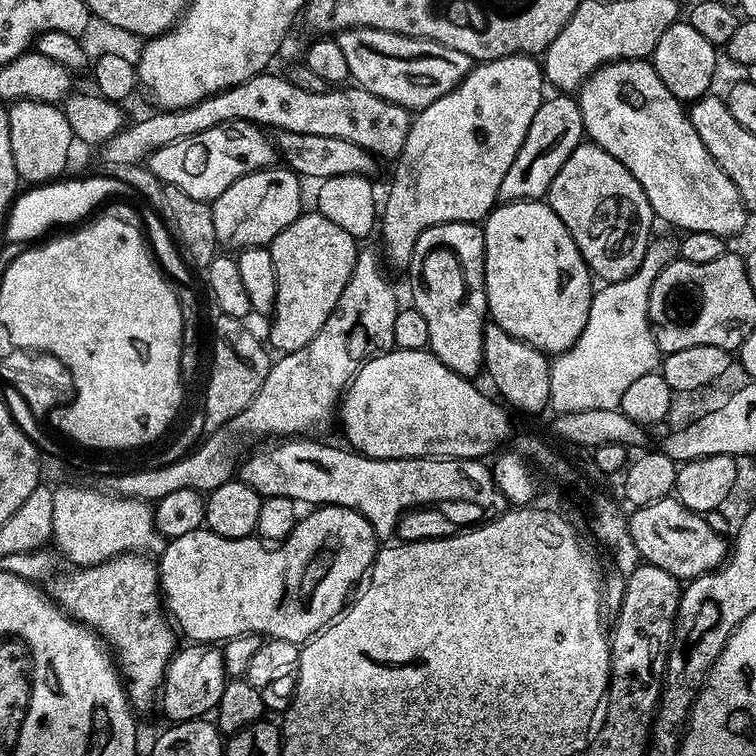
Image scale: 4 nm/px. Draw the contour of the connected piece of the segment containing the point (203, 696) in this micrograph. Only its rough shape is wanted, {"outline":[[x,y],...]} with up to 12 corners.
{"outline":[[215,644],[168,661],[158,708],[169,721],[219,709],[229,676]]}

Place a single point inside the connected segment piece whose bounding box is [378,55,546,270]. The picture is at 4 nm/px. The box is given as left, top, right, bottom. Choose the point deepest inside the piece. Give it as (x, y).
(457, 150)

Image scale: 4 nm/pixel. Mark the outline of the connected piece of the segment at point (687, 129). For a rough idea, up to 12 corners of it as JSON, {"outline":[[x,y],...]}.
{"outline":[[647,59],[580,85],[587,139],[657,221],[725,238],[750,213]]}

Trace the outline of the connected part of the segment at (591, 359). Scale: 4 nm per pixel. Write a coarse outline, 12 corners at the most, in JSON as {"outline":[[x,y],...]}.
{"outline":[[673,247],[593,291],[578,342],[551,361],[560,412],[619,409],[657,371],[652,283]]}

